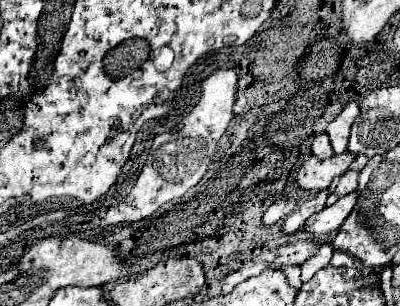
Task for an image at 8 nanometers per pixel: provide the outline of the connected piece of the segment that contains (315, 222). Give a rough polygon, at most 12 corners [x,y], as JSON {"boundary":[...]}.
{"boundary":[[357,191],[311,215],[305,231],[337,233],[357,203]]}

